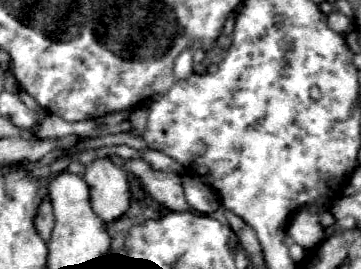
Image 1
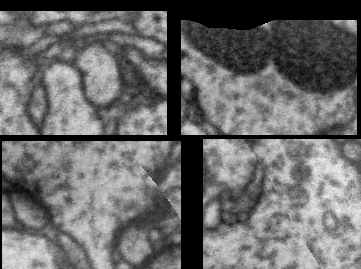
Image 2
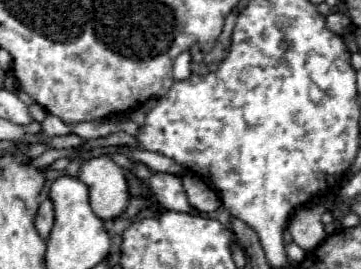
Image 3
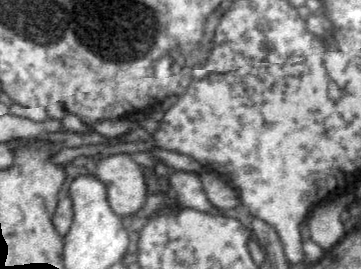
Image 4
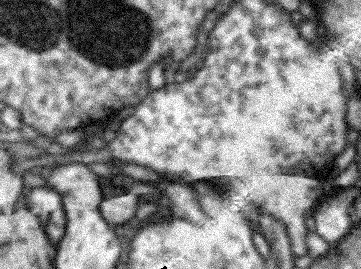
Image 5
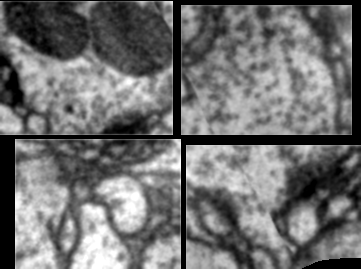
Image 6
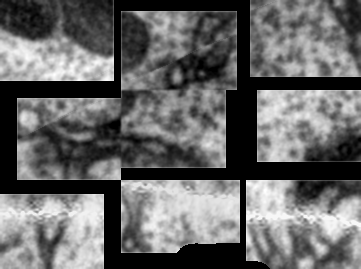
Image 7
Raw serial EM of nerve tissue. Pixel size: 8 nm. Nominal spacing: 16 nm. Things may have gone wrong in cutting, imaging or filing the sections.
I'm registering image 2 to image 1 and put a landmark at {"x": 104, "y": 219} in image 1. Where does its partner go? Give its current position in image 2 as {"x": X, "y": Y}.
{"x": 97, "y": 105}

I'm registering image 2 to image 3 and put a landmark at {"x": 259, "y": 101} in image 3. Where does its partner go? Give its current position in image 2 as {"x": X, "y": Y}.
{"x": 288, "y": 250}

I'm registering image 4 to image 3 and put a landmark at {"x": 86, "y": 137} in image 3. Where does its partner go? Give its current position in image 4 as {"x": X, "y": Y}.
{"x": 105, "y": 135}

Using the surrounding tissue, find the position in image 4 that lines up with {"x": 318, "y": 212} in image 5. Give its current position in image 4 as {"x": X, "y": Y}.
{"x": 312, "y": 218}

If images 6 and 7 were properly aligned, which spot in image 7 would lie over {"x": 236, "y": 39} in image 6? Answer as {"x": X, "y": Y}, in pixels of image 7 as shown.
{"x": 263, "y": 29}

